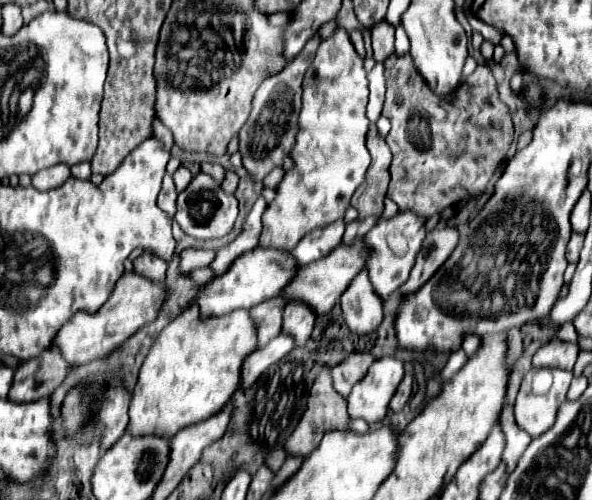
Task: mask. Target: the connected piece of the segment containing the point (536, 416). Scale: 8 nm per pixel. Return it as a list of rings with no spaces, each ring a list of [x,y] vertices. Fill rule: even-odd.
[[[550,369],[554,381],[552,387],[544,395],[532,395],[526,387],[526,391],[518,393],[514,403],[514,415],[520,429],[532,433],[534,429],[550,429],[554,423],[552,413],[556,415],[556,409],[566,401],[566,393],[572,381],[570,371],[562,369]]]

